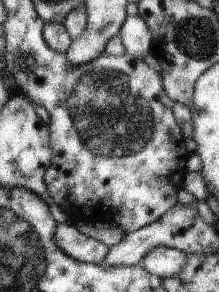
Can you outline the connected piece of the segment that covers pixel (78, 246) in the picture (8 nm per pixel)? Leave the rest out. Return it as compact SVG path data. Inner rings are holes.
M73 222L54 226L54 242L66 256L82 263L97 265L105 258L109 248L79 232Z

